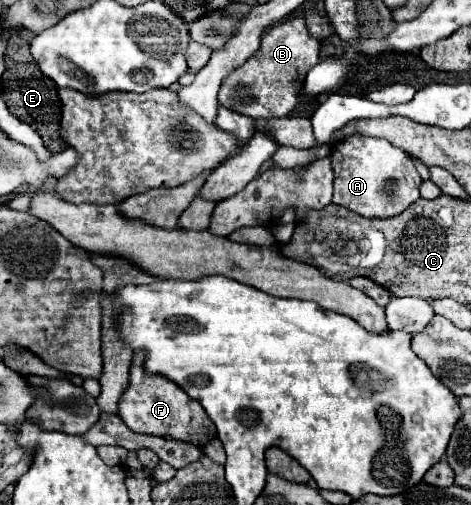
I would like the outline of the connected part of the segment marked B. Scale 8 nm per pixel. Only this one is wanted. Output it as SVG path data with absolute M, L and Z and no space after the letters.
M303 17L281 21L263 35L261 49L223 79L219 103L253 119L289 115L297 105L297 95L303 87L305 75L319 61L319 47L321 43L309 35Z

